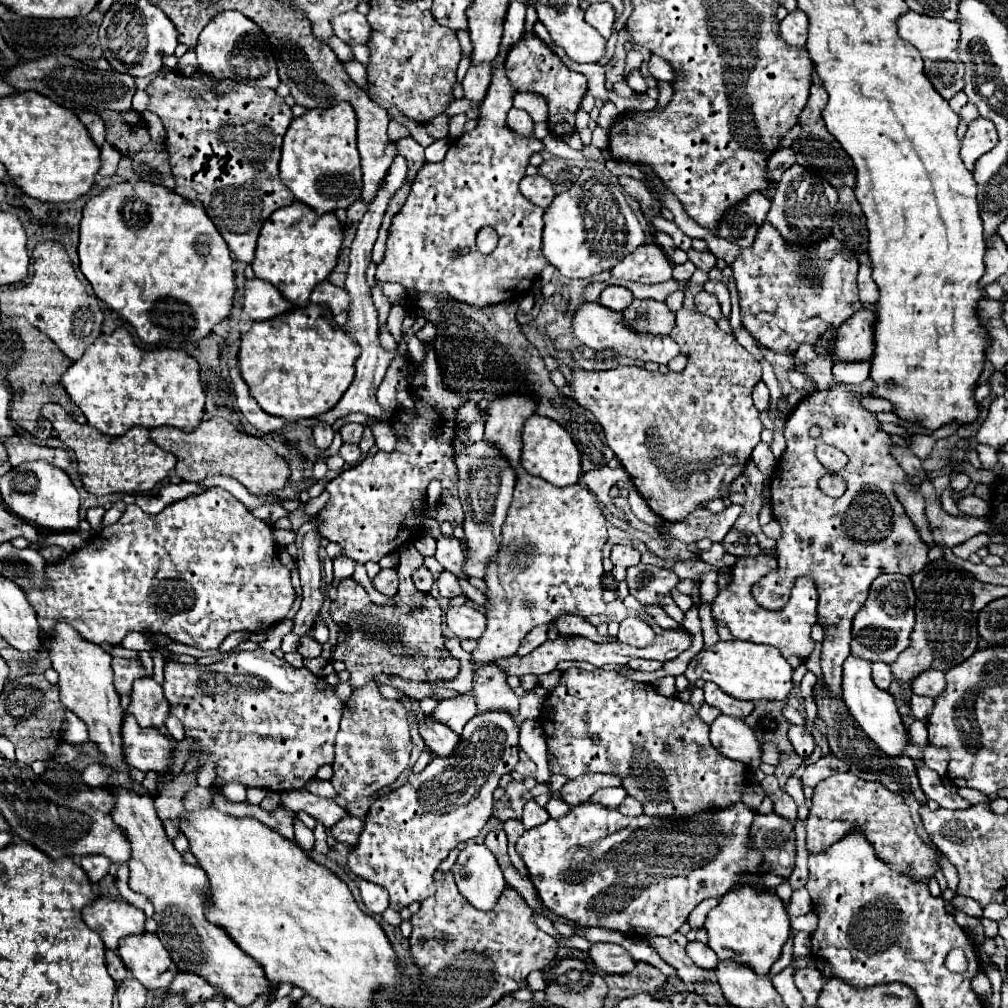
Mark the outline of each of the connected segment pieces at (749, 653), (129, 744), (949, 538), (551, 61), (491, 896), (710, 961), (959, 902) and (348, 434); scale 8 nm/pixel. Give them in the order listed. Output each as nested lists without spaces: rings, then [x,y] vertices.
[[[720,640],[712,648],[702,650],[696,658],[692,658],[684,676],[690,682],[712,680],[726,694],[738,700],[784,700],[792,690],[792,672],[792,666],[778,648],[744,640]]]
[[[124,714],[124,722],[122,722],[122,750],[124,750],[124,762],[128,766],[132,766],[132,768],[138,768],[142,772],[154,770],[156,774],[170,772],[172,746],[168,742],[168,738],[160,730],[144,730],[144,728],[140,728],[132,714]]]
[[[922,478],[920,482],[920,492],[926,500],[926,520],[930,524],[932,530],[932,540],[936,546],[940,548],[952,548],[958,546],[962,542],[966,542],[968,538],[972,538],[978,532],[988,532],[990,530],[990,522],[986,522],[984,518],[954,518],[950,516],[940,504],[938,504],[938,496],[936,496],[936,488],[932,484],[930,478]]]
[[[524,32],[522,38],[516,44],[512,44],[504,62],[504,70],[516,92],[536,92],[548,100],[548,126],[554,136],[574,132],[574,114],[580,108],[580,102],[586,94],[584,74],[566,68],[564,62],[550,50],[550,46],[544,40],[540,40],[534,32]]]
[[[466,844],[452,866],[460,894],[478,910],[492,910],[506,890],[502,868],[484,844]]]
[[[698,940],[694,942],[688,942],[686,946],[686,952],[688,956],[692,958],[692,962],[700,968],[714,968],[718,964],[718,956],[714,954],[714,950],[710,950],[708,944],[702,944]]]
[[[954,896],[954,898],[950,900],[950,904],[952,904],[954,908],[958,908],[958,910],[966,912],[968,916],[976,916],[976,918],[982,916],[982,906],[978,906],[978,902],[974,902],[974,900],[966,898],[966,896]]]
[[[348,422],[348,424],[344,424],[344,426],[340,428],[340,434],[342,434],[342,440],[344,440],[344,442],[360,442],[362,430],[364,430],[362,424]]]

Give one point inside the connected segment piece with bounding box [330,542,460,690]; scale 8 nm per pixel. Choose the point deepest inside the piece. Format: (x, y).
(412, 627)

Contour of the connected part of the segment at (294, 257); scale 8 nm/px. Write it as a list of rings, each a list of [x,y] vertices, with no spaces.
[[[292,202],[286,208],[276,210],[262,226],[256,246],[256,258],[252,262],[256,278],[274,284],[280,294],[292,306],[306,306],[312,288],[326,280],[336,266],[338,252],[344,240],[344,228],[336,214],[316,214],[302,202]]]

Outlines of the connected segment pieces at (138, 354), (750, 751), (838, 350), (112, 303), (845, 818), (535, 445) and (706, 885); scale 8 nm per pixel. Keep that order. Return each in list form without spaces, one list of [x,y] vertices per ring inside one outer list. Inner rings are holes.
[[[118,328],[112,334],[102,334],[92,346],[76,360],[62,376],[62,384],[70,398],[80,406],[88,424],[108,436],[122,436],[132,426],[156,428],[156,426],[176,426],[184,432],[192,432],[204,414],[204,392],[198,374],[198,362],[188,356],[184,350],[164,348],[156,352],[144,352],[134,344],[134,338],[126,328]]]
[[[724,714],[718,716],[710,726],[710,742],[728,758],[746,762],[750,768],[760,766],[760,744],[742,720],[734,720]]]
[[[858,310],[838,328],[834,356],[840,360],[868,360],[874,354],[874,326],[876,310]]]
[[[144,180],[122,182],[90,198],[82,210],[78,256],[80,270],[96,296],[128,320],[146,344],[200,340],[230,314],[236,286],[232,258],[224,238],[202,206],[184,200],[162,184]]]
[[[850,772],[834,774],[822,780],[814,788],[812,808],[810,808],[810,816],[806,824],[808,850],[810,852],[824,850],[826,846],[842,838],[852,828],[852,824],[858,824],[866,830],[866,836],[874,844],[878,858],[890,862],[892,866],[898,866],[898,870],[906,870],[906,874],[918,880],[928,882],[928,878],[934,874],[938,866],[938,856],[914,832],[910,808],[902,796],[890,792],[880,782],[862,780]]]
[[[532,414],[526,422],[524,422],[524,430],[522,430],[522,468],[526,472],[530,472],[532,476],[540,476],[548,482],[552,482],[554,486],[572,486],[578,482],[580,478],[580,452],[576,448],[576,444],[572,442],[572,436],[552,418],[546,416],[538,416]]]
[[[584,802],[578,804],[570,810],[570,814],[566,818],[550,818],[548,822],[544,822],[542,826],[530,828],[526,830],[518,842],[516,842],[516,852],[520,854],[520,858],[524,860],[530,880],[538,892],[538,896],[542,898],[542,902],[546,904],[546,908],[550,908],[552,912],[556,912],[558,916],[562,916],[564,920],[570,920],[578,926],[602,926],[602,928],[610,928],[610,930],[618,930],[630,936],[670,936],[674,934],[684,920],[688,918],[688,914],[694,910],[696,904],[700,904],[704,898],[718,898],[724,896],[728,890],[732,890],[738,884],[738,874],[742,872],[762,872],[760,864],[762,864],[762,854],[758,854],[756,850],[748,850],[746,842],[748,842],[748,830],[754,818],[754,810],[750,810],[746,804],[740,802],[740,806],[728,806],[726,810],[722,810],[722,814],[710,814],[710,818],[686,818],[686,820],[676,820],[676,818],[650,818],[650,816],[638,816],[638,818],[628,818],[624,814],[620,814],[618,810],[608,810],[600,804],[592,804],[592,802]],[[646,882],[656,882],[658,888],[650,888],[650,890],[634,890],[634,888],[646,888]]]

